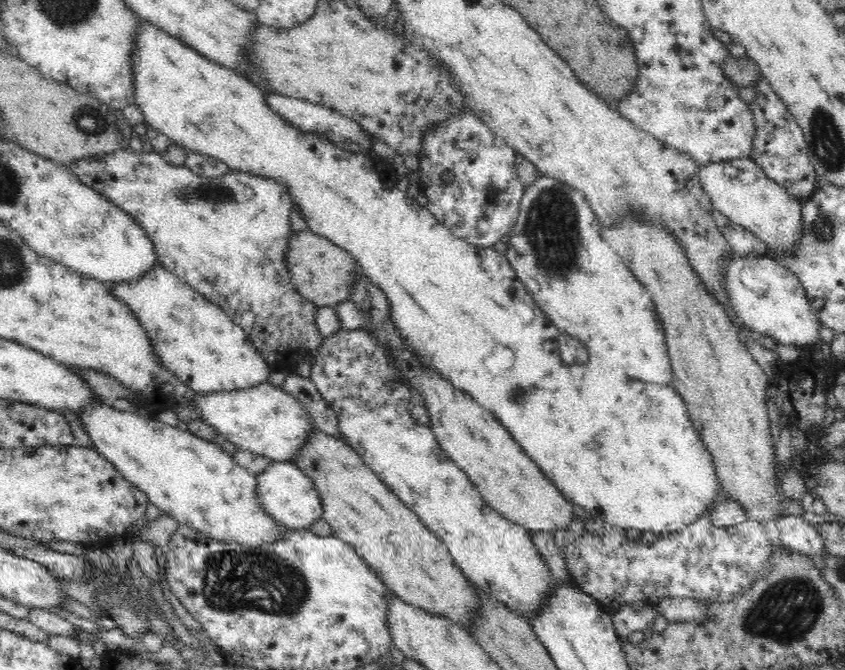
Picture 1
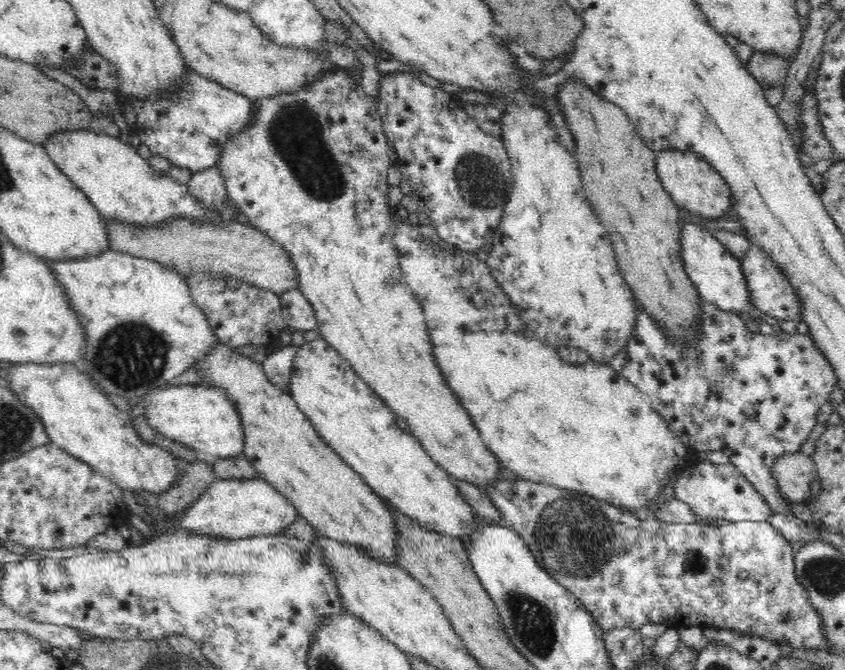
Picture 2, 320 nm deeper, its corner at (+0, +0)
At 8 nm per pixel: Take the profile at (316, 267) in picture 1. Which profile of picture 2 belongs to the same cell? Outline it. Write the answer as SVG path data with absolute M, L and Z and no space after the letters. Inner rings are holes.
M182 217L162 221L151 227L138 227L105 219L105 229L112 251L152 259L183 277L211 272L227 274L262 290L271 290L278 294L298 289L297 272L289 254L267 234L235 220L196 221Z

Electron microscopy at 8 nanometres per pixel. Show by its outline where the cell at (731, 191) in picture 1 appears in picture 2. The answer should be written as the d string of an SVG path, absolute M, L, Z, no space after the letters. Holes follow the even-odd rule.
M672 148L659 150L655 151L655 165L665 191L686 216L710 219L730 217L730 212L733 212L730 187L700 155Z

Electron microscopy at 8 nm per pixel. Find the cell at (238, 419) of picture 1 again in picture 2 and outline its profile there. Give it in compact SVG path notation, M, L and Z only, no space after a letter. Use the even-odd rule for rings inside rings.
M204 384L152 388L143 396L142 404L148 424L168 440L179 442L210 459L244 454L244 433L235 402L219 388Z

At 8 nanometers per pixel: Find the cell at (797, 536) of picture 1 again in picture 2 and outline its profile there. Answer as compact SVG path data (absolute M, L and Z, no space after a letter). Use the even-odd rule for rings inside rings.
M696 462L694 466L684 466L674 482L674 496L677 500L685 502L693 510L698 519L705 522L713 520L718 523L725 522L768 522L772 510L765 499L740 473L734 464L710 464L710 462Z

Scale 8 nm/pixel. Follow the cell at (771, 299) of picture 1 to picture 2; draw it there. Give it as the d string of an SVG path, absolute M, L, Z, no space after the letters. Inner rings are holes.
M684 216L680 223L682 243L680 256L683 267L702 300L729 313L748 312L752 308L751 298L747 282L744 280L741 260L732 256L704 225L693 222L688 216Z

